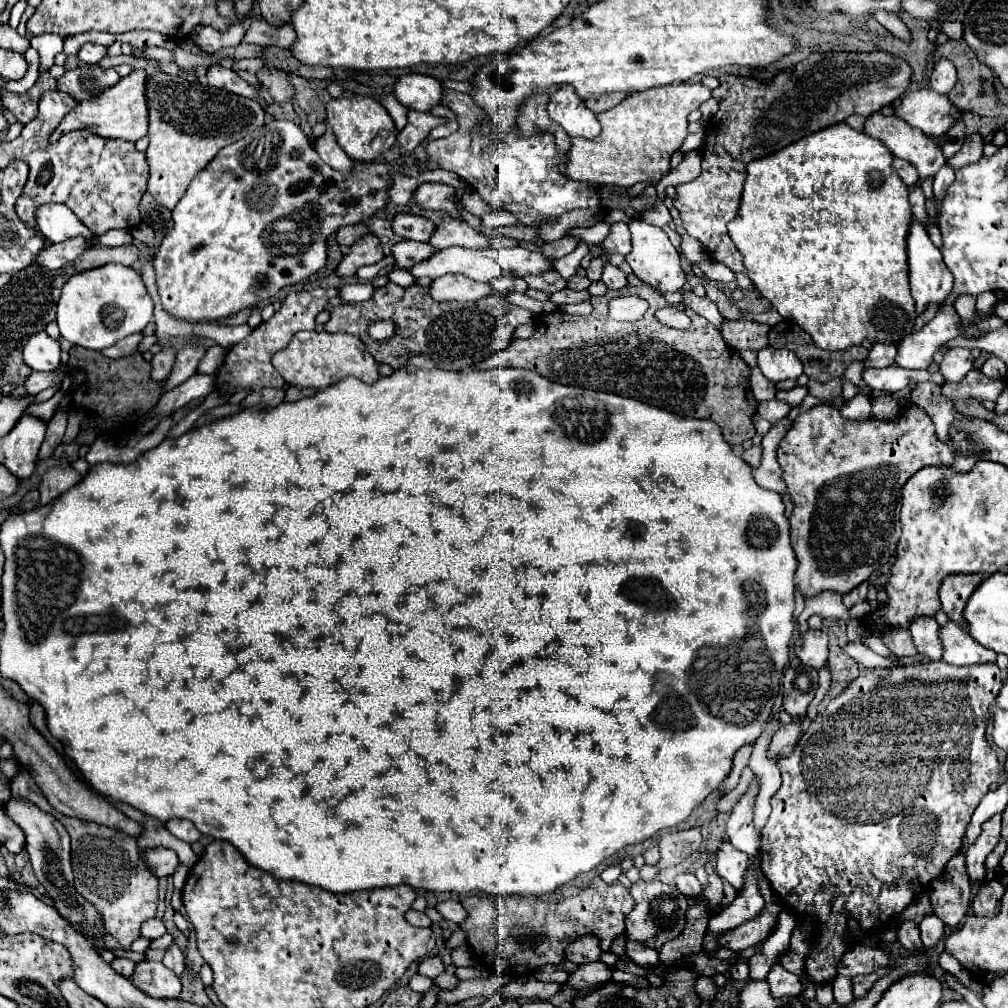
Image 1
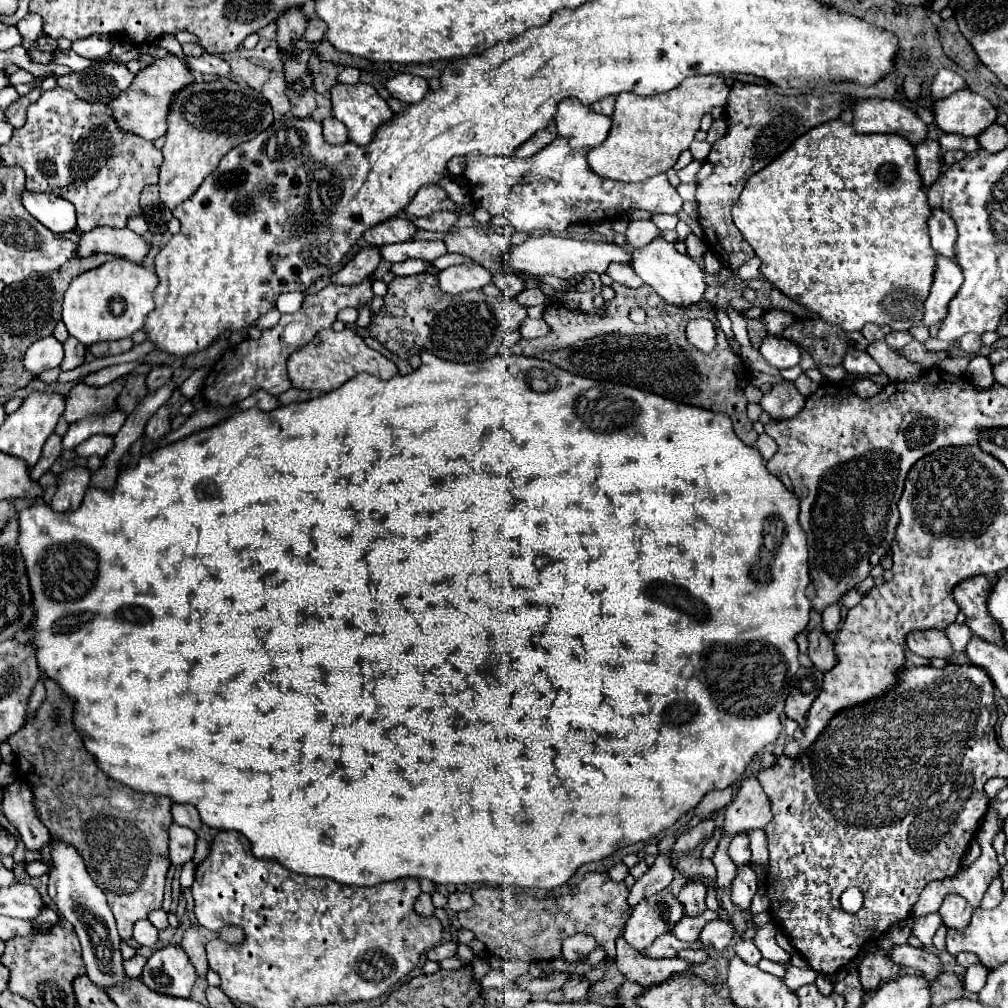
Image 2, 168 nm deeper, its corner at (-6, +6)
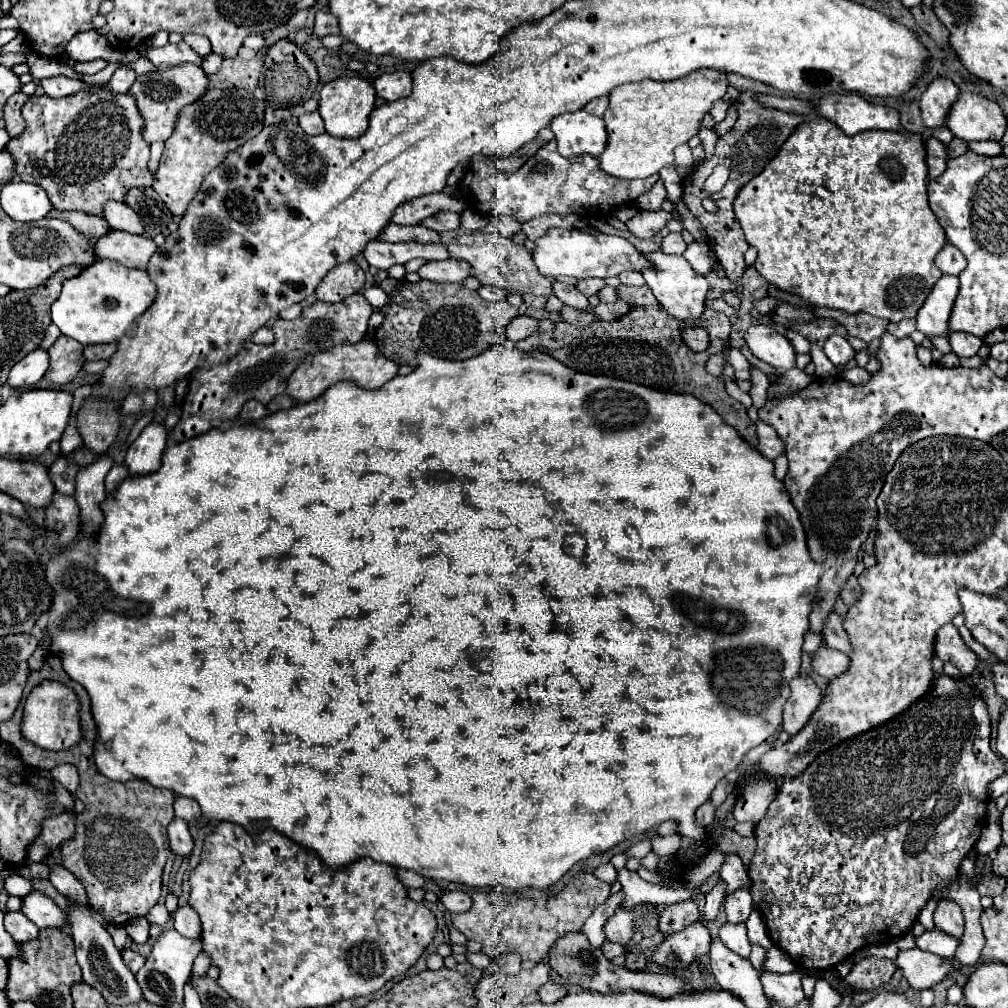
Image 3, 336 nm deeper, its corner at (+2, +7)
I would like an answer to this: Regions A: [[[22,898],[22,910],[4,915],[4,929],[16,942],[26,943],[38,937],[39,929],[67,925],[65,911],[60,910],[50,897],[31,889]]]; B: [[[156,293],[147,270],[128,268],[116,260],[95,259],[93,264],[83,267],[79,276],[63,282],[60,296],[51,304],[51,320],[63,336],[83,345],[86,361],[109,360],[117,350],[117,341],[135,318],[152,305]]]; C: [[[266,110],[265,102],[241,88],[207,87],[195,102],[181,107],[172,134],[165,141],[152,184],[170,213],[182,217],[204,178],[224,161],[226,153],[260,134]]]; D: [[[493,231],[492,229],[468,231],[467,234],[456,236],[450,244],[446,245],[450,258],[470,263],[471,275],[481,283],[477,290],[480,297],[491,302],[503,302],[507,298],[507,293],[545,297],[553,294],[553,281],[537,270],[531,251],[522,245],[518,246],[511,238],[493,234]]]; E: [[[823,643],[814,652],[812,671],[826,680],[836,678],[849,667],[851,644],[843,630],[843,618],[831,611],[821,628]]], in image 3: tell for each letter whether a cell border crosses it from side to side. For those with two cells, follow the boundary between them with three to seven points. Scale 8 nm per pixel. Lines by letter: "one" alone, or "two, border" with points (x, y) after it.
A: two, border (19, 912), (29, 920), (38, 929)
B: two, border (116, 343), (93, 343), (83, 346)
C: one
D: two, border (481, 285), (496, 285), (501, 287), (506, 293)
E: two, border (823, 643), (829, 647), (835, 647), (848, 655)

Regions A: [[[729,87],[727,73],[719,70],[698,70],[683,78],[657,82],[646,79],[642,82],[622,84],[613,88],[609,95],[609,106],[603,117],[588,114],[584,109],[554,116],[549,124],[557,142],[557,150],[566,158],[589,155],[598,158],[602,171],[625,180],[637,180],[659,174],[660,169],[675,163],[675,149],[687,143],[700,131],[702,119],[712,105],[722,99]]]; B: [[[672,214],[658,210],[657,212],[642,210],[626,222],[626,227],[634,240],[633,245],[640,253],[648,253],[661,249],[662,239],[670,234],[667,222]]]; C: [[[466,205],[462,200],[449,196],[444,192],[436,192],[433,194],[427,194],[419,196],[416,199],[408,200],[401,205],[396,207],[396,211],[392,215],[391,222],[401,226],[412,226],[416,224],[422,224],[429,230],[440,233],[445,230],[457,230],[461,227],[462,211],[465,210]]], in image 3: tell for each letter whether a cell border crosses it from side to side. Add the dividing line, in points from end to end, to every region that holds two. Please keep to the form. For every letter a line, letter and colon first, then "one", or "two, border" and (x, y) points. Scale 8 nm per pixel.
A: two, border (603, 117), (606, 142), (597, 157)
B: two, border (665, 227), (662, 227), (650, 237), (644, 239), (640, 237), (633, 238)
C: two, border (459, 215), (454, 211), (443, 210), (426, 217), (420, 222)

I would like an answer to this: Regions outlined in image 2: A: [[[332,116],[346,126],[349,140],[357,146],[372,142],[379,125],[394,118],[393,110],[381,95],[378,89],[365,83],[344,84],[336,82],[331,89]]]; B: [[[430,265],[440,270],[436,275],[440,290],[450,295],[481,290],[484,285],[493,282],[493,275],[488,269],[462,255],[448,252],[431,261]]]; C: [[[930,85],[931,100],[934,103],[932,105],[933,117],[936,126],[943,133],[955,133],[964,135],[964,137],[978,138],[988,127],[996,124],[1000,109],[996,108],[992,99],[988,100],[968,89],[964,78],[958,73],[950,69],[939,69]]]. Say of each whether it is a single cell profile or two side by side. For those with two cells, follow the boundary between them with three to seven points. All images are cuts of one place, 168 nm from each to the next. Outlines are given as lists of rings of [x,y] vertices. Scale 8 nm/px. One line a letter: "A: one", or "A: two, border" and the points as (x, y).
A: one
B: two, border (469, 262), (452, 264), (440, 270)
C: two, border (966, 88), (955, 90), (949, 95), (933, 102)

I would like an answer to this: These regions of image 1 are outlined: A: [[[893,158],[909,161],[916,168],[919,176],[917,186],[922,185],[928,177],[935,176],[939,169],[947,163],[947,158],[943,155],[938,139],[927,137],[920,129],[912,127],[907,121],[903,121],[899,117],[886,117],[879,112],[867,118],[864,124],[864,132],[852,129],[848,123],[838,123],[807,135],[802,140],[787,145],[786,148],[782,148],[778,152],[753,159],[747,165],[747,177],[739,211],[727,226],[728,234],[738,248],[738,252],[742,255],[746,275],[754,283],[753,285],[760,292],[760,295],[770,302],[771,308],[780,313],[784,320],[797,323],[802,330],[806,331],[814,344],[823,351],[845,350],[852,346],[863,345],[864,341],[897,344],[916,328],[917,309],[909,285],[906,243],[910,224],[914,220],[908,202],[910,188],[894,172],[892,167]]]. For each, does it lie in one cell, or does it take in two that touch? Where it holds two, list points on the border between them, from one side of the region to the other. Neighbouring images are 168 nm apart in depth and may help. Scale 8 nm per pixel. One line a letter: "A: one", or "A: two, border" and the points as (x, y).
A: two, border (862, 132), (880, 141), (893, 157)

